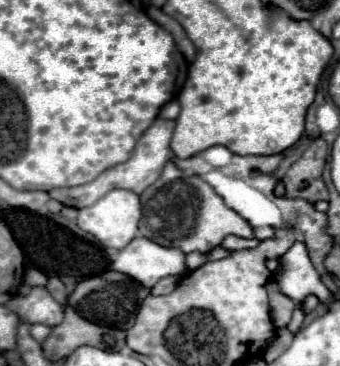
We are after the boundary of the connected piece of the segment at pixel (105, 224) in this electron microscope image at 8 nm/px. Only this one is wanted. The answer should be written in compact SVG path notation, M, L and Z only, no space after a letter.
M112 190L104 198L100 198L96 204L92 204L88 208L82 208L78 212L76 222L84 232L98 238L104 246L122 248L132 238L136 238L140 216L142 216L142 206L140 206L140 200L134 192L130 192L130 190Z

